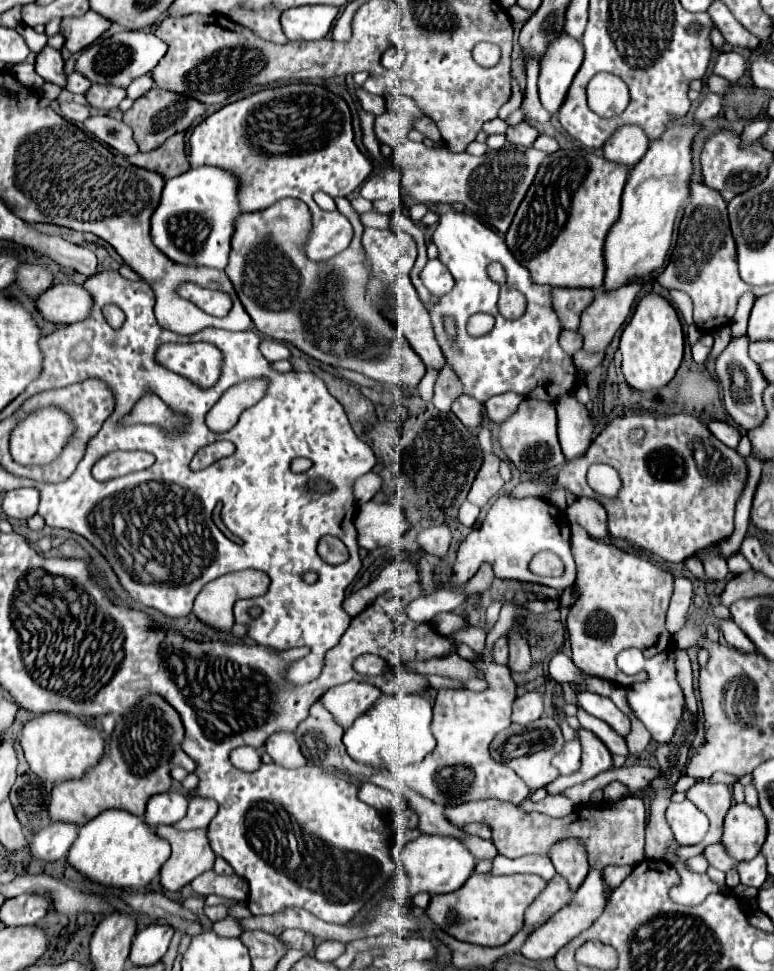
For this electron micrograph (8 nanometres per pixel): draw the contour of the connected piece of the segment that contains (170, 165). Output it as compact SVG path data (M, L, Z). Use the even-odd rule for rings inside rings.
M183 134L171 136L163 146L159 146L153 152L147 152L147 154L137 152L137 154L129 156L127 160L133 166L139 166L139 168L161 174L165 180L173 178L173 176L179 176L179 174L189 170L189 162L187 162L187 156L185 156Z

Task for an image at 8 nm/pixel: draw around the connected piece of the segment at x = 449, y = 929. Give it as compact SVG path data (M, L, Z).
M473 872L457 892L433 896L425 912L445 934L457 940L481 946L501 946L521 930L525 908L537 898L541 888L545 888L545 880L533 874L493 876Z

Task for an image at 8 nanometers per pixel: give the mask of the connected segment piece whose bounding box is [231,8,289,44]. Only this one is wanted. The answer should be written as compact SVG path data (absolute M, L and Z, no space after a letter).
M237 10L233 12L231 20L239 22L243 26L247 26L249 30L253 30L259 38L273 42L273 44L287 44L287 36L283 36L281 30L281 22L279 22L281 12L277 10L269 10L269 12L249 12L249 10Z

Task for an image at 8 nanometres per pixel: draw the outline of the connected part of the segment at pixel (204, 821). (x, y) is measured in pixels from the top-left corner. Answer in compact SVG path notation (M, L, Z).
M191 798L189 800L189 808L187 808L187 816L183 820L179 820L177 824L173 824L173 828L177 830L197 830L197 828L207 828L209 822L213 820L213 816L217 814L217 802L209 800L209 798Z

